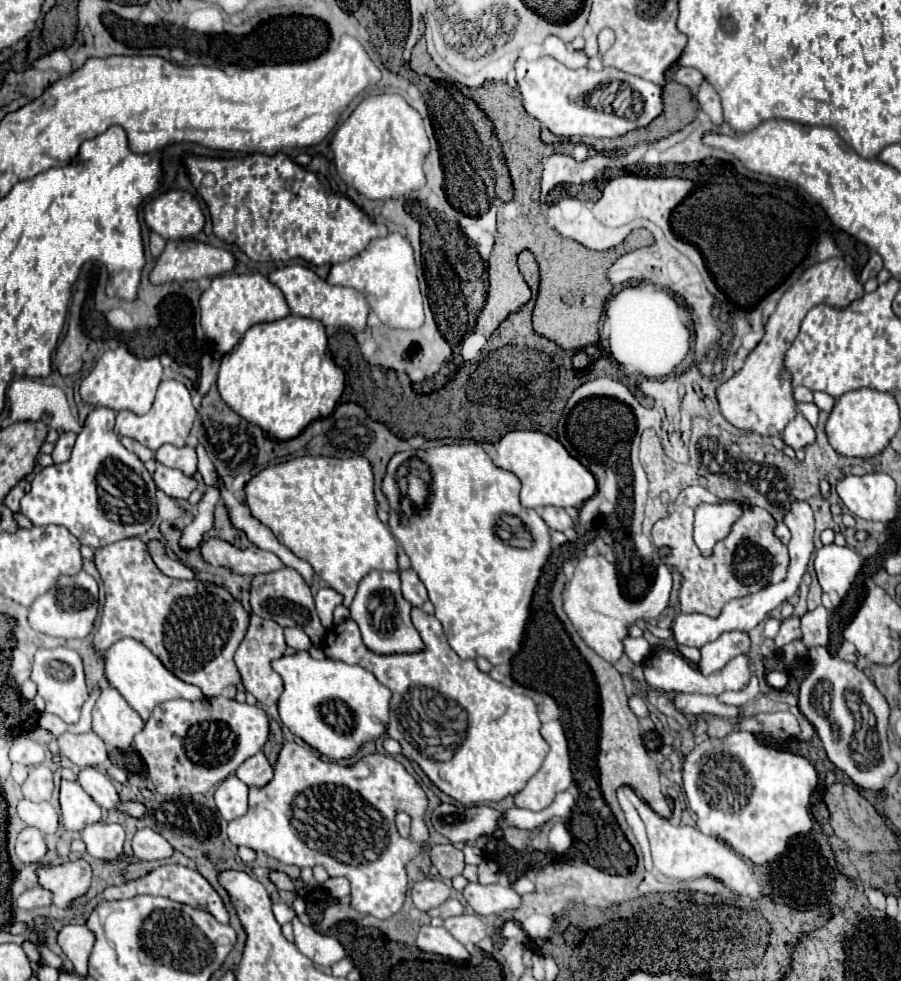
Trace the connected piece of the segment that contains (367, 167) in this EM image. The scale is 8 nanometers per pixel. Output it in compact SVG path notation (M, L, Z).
M386 93L364 99L336 129L330 147L340 179L368 199L398 199L426 185L422 163L430 143L420 113L400 95Z

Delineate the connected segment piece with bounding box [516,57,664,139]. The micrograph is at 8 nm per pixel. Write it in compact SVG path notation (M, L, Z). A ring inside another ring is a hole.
M542 57L542 59L536 59L536 61L520 59L516 63L516 75L518 75L518 85L520 85L520 93L522 93L526 111L532 117L536 117L544 127L548 127L558 137L588 135L588 137L600 137L600 139L602 137L616 139L620 135L626 135L628 131L650 125L664 111L662 85L646 81L646 79L630 75L630 73L624 73L616 67L604 67L600 71L592 71L588 67L568 69L564 63L560 63L552 57ZM610 81L628 83L630 89L634 89L636 93L640 93L644 97L644 111L634 121L612 115L612 113L606 113L606 111L598 111L598 109L588 105L588 95L594 89L598 89L598 87L602 87L604 83L610 83Z

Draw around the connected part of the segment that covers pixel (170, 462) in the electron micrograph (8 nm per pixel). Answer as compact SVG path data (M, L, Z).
M164 445L156 451L156 459L166 467L180 469L186 477L192 477L196 473L196 451L194 451L194 447Z

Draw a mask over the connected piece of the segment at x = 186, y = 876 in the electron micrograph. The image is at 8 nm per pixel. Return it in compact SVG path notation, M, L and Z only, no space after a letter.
M162 865L156 871L148 873L146 877L134 879L130 883L122 883L118 887L108 887L106 893L104 893L106 899L130 899L130 897L136 897L136 895L166 897L166 899L172 899L172 901L178 901L178 903L186 903L186 905L192 905L192 907L208 909L220 923L228 923L230 921L222 897L212 889L212 885L198 871L188 869L184 865Z

